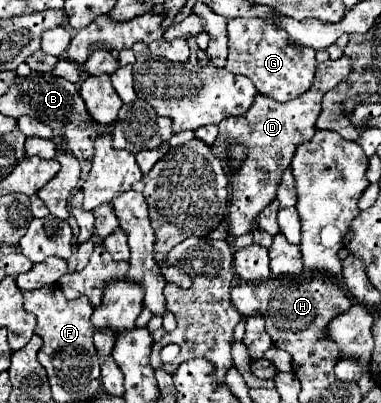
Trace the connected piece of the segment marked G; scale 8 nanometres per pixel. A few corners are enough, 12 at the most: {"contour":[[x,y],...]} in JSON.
{"contour":[[262,18],[228,20],[226,70],[288,102],[316,52]]}

